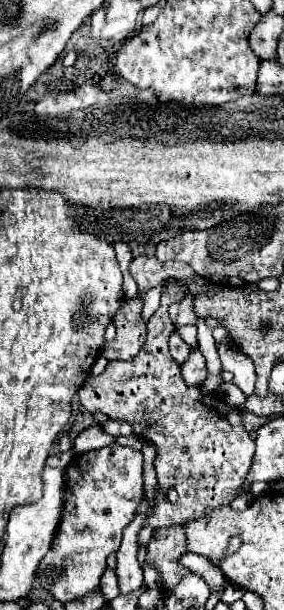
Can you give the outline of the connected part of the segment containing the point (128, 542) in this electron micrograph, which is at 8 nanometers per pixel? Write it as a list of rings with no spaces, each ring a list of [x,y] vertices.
[[[144,496],[144,502],[140,502],[140,506],[136,508],[136,518],[124,528],[122,534],[122,546],[118,550],[118,566],[116,566],[122,594],[128,594],[142,586],[142,566],[138,562],[138,532],[146,524],[146,512],[148,512],[148,500]]]

